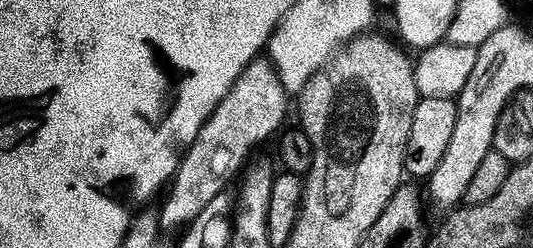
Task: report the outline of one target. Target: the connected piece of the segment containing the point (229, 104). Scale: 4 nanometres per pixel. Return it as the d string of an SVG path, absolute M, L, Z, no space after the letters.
M258 56L245 65L227 96L223 96L221 103L213 109L203 128L199 128L196 140L185 151L180 167L171 182L173 191L170 192L169 199L162 204L161 212L159 211L159 222L162 227L181 228L200 215L203 209L217 198L216 194L228 184L229 173L236 168L237 158L247 157L252 146L259 145L264 138L271 137L273 133L276 135L282 129L281 121L285 118L285 90L287 91L286 83L282 82L279 71L268 57Z

